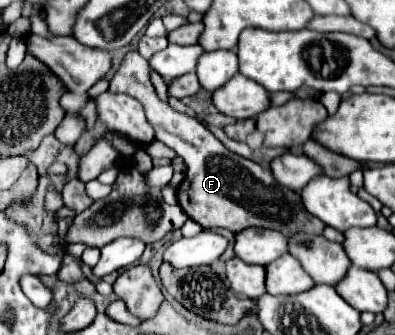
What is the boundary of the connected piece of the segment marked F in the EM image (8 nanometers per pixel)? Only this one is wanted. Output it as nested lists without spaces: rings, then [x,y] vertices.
[[[129,51],[111,77],[109,91],[135,97],[145,107],[145,115],[155,131],[155,139],[183,157],[187,165],[187,177],[177,189],[177,201],[189,219],[197,221],[203,229],[223,227],[233,233],[239,233],[247,227],[265,227],[281,231],[283,235],[295,231],[321,235],[325,227],[323,221],[303,209],[301,197],[297,193],[277,185],[269,169],[237,153],[231,153],[203,123],[189,115],[177,113],[167,103],[163,103],[155,93],[149,73],[149,61],[143,59],[137,51]]]

